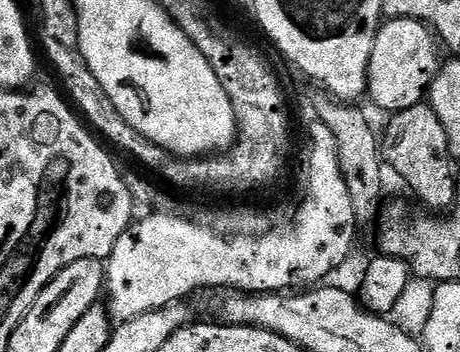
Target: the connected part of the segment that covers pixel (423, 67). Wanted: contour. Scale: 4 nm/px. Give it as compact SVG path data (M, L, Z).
M391 18L380 23L373 42L373 54L369 58L366 95L371 96L372 102L386 114L409 110L409 106L424 103L441 67L438 47L435 33L420 20Z

